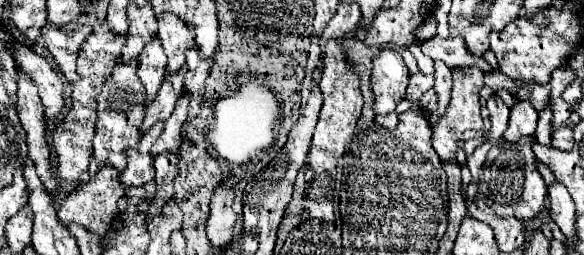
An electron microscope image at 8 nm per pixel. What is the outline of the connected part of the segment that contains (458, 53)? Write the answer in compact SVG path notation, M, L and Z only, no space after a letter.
M432 37L428 41L422 43L422 53L428 55L434 61L444 61L450 69L456 67L480 67L481 70L492 72L493 69L484 59L474 57L466 51L466 43L462 37L450 37L450 39L442 39L442 37Z

